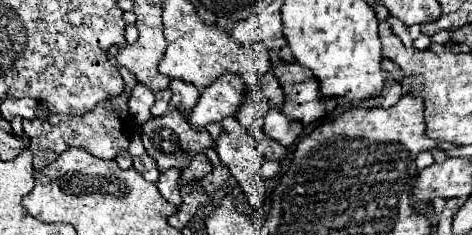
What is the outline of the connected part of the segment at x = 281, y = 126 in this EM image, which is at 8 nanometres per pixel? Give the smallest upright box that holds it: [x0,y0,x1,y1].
[266,106,302,146]

